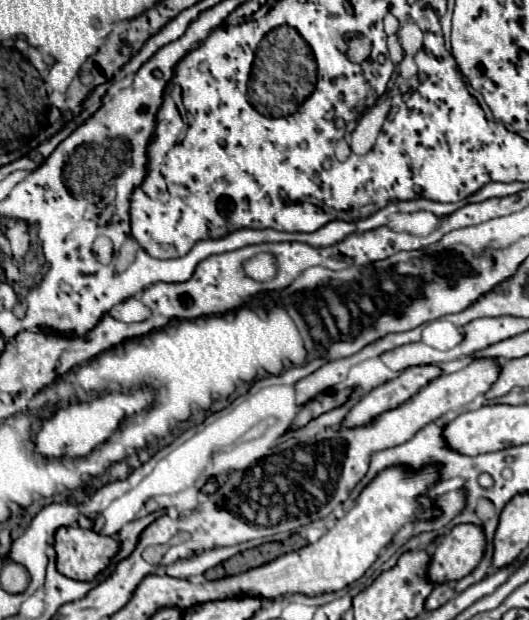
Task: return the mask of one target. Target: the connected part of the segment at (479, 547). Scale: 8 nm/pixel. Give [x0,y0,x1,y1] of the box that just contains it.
[427,524,485,584]

